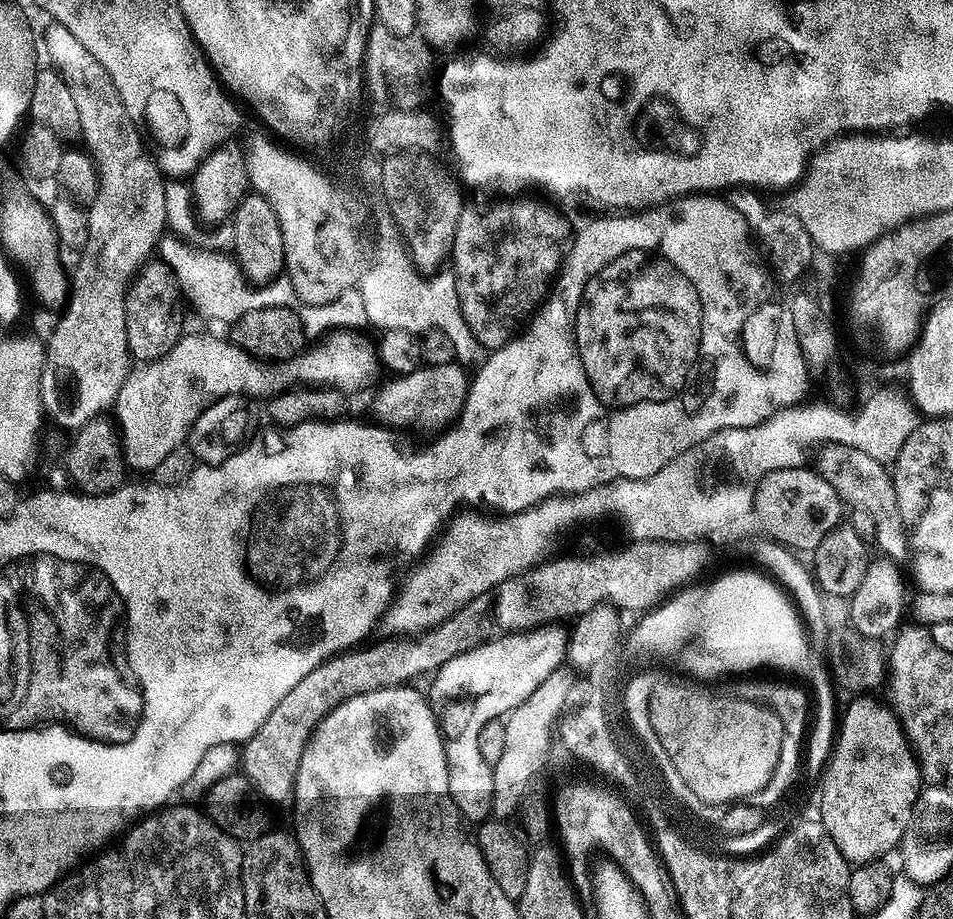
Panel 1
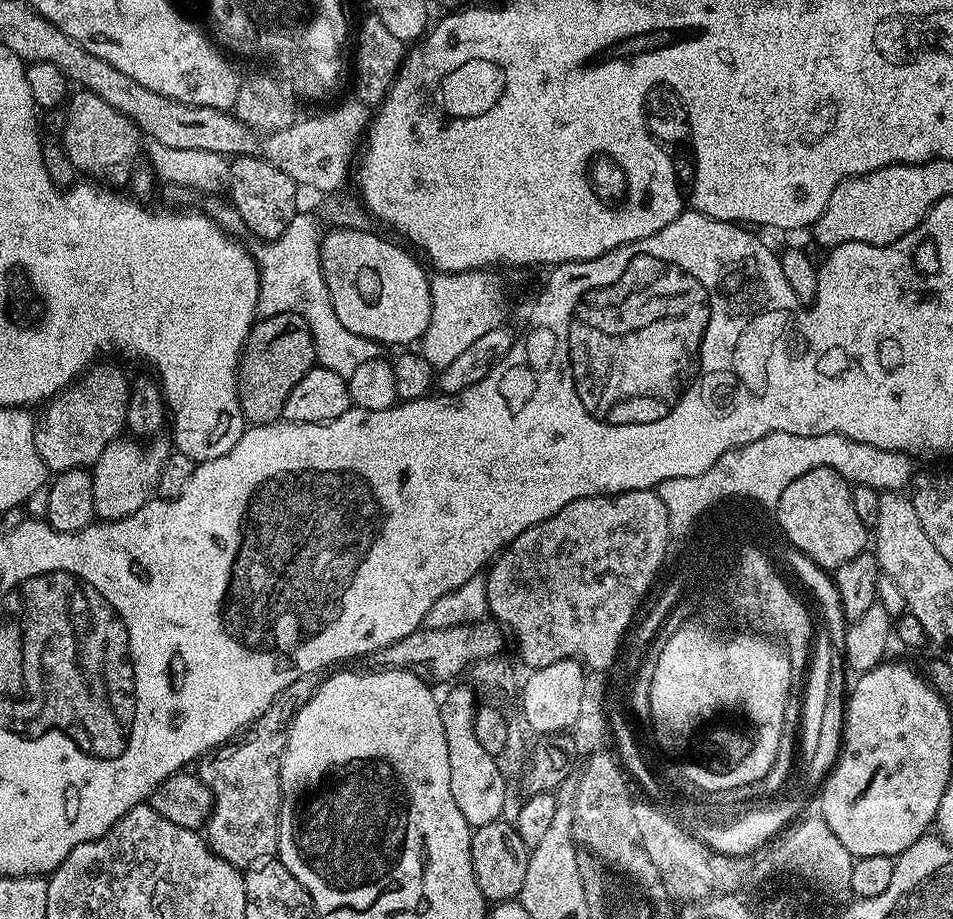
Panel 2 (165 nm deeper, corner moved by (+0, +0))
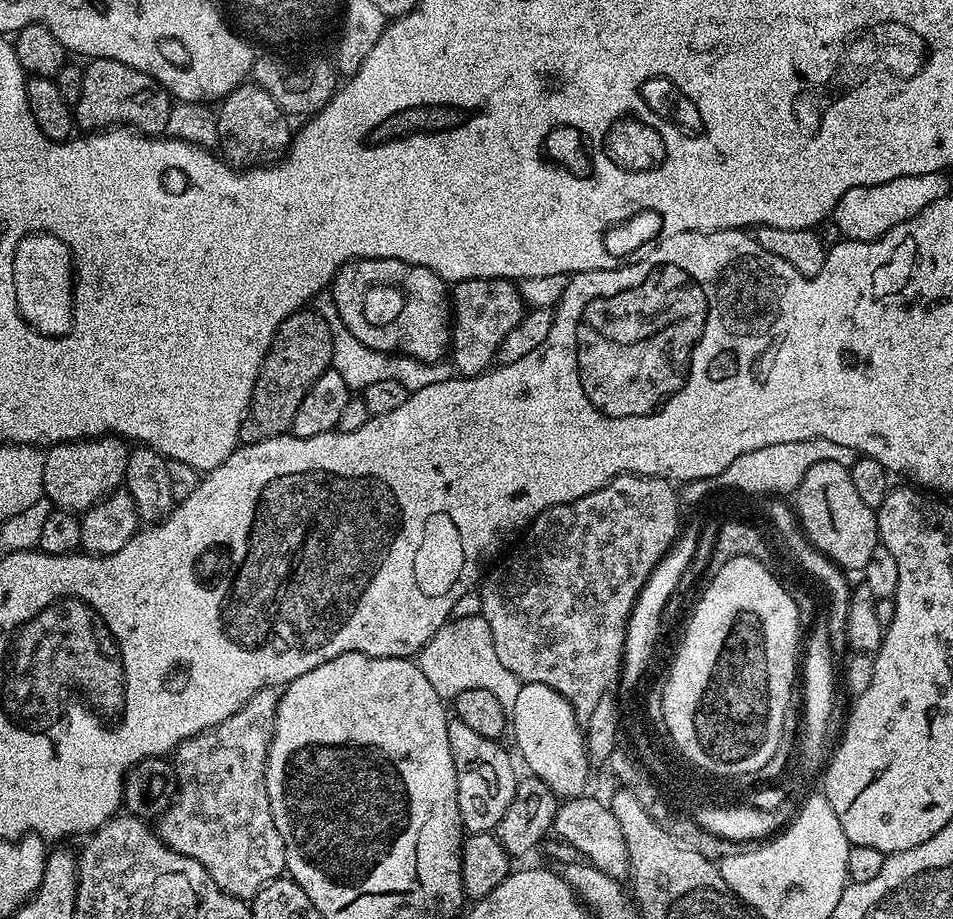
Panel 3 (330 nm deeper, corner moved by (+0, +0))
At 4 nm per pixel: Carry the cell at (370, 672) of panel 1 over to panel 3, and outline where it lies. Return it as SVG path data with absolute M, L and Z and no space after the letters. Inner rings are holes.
M279 687L258 690L258 694L254 694L230 718L179 744L174 753L176 798L158 820L158 835L168 847L178 854L186 854L186 858L194 858L194 862L208 871L222 891L245 902L251 901L262 886L281 879L288 867L286 846L282 834L278 834L278 826L274 826L266 786L268 751L274 738L281 695Z

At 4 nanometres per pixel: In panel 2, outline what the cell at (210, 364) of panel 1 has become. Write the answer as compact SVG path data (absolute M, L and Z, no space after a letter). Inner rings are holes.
M117 438L106 446L100 457L90 469L92 478L92 489L94 490L94 510L96 520L121 520L134 510L142 510L142 506L153 499L156 487L158 486L158 474L166 462L170 451L170 444L167 439L156 438L144 448L140 449L141 441L136 438Z

